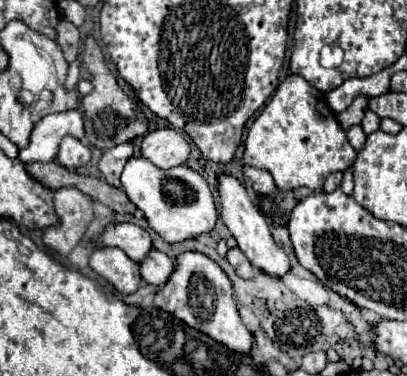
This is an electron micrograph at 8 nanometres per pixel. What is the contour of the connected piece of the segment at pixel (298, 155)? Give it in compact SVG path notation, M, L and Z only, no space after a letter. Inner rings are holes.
M288 75L280 83L244 139L244 163L270 171L276 187L282 191L298 187L322 189L330 173L352 167L354 159L356 149L350 147L346 131L340 127L326 95L300 75Z

